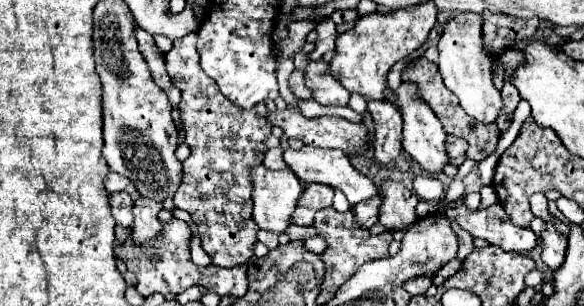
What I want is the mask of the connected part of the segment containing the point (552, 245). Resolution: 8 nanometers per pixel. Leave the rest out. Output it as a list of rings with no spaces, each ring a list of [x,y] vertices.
[[[547,222],[547,230],[541,234],[541,240],[543,240],[543,252],[541,252],[543,262],[551,270],[557,270],[557,266],[561,266],[561,262],[565,260],[565,242],[567,242],[567,238],[561,236],[553,228],[551,222]]]

